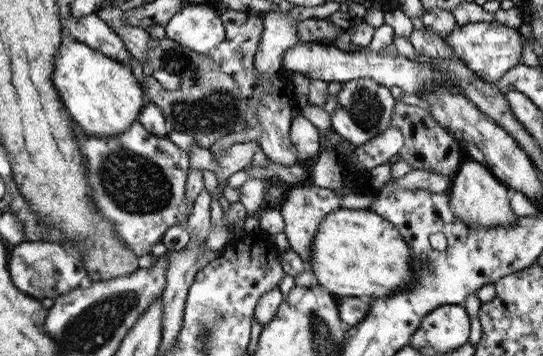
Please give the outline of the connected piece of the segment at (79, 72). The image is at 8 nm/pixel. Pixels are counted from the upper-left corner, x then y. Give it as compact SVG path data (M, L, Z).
M71 39L59 46L57 58L55 58L54 75L51 76L55 89L61 97L63 105L70 111L73 122L77 122L83 130L97 136L110 136L127 131L131 124L135 123L137 115L141 115L143 109L143 93L139 87L139 81L131 73L131 67L121 64L119 60L103 54L101 50L91 48L89 44Z

